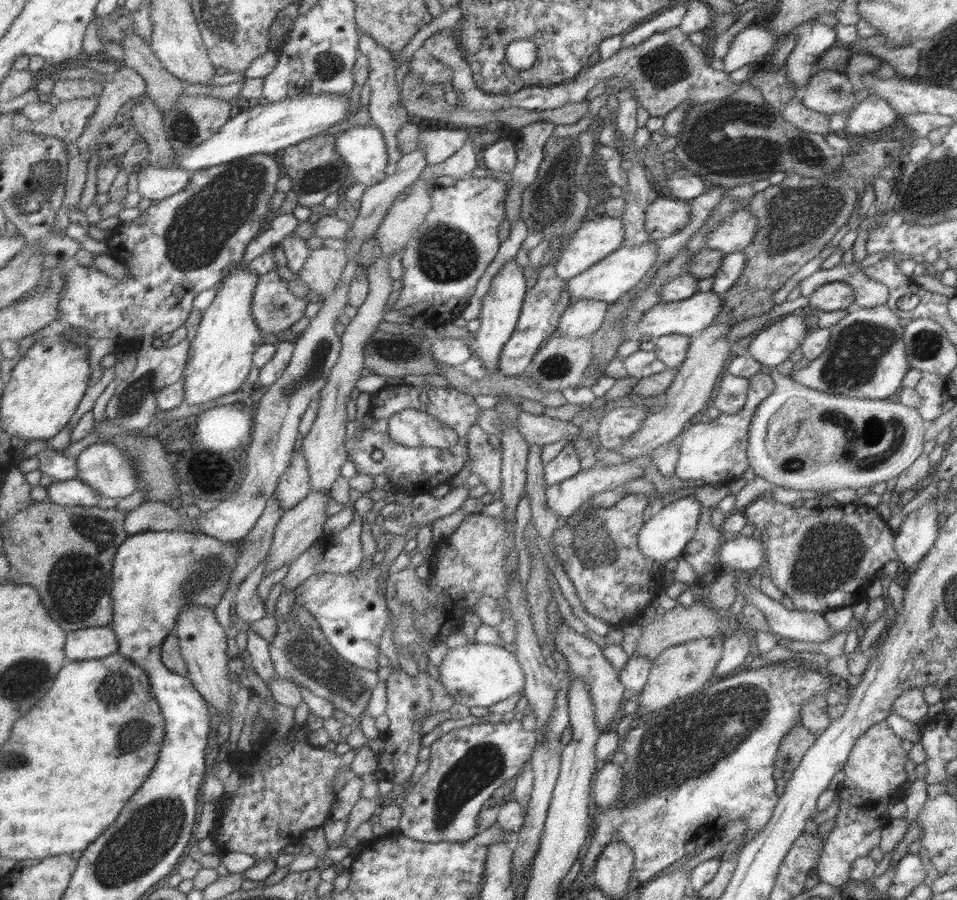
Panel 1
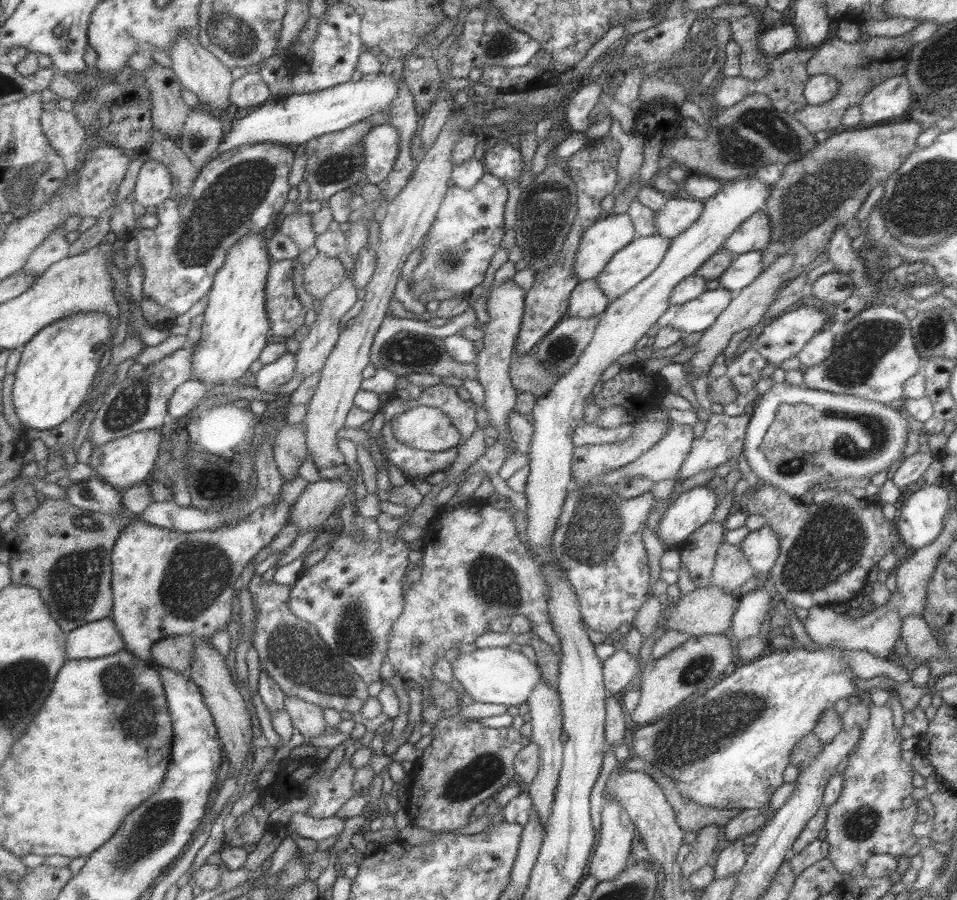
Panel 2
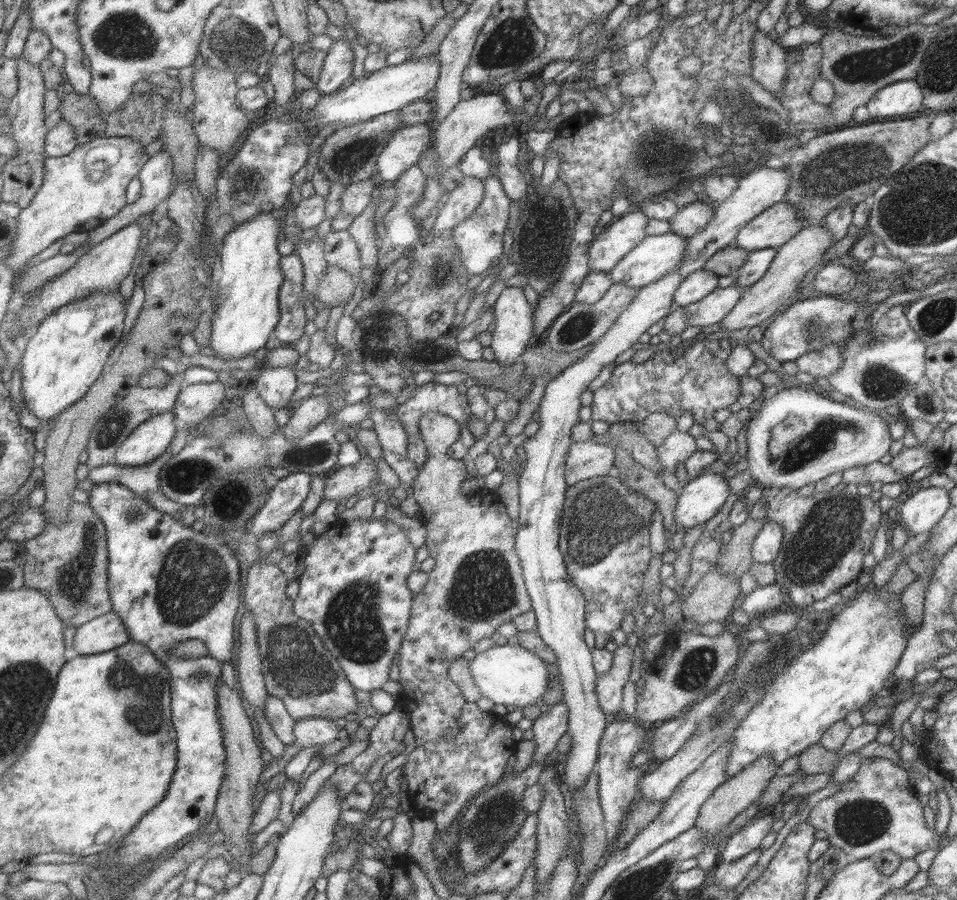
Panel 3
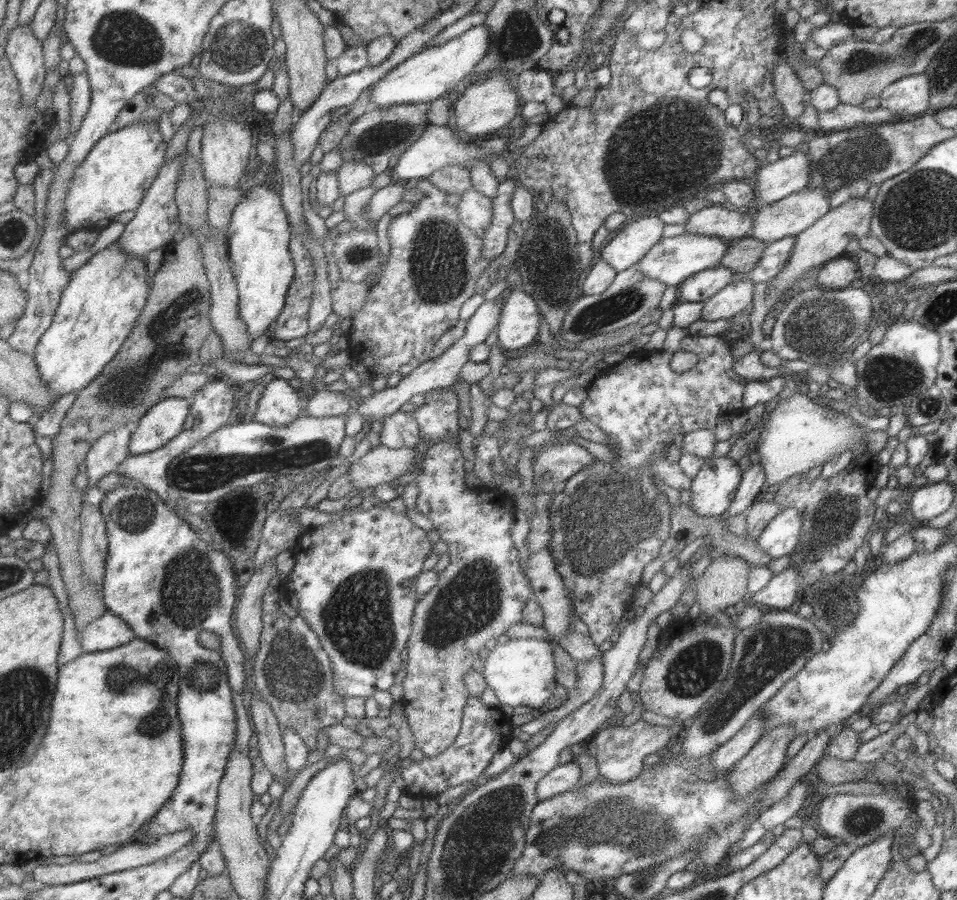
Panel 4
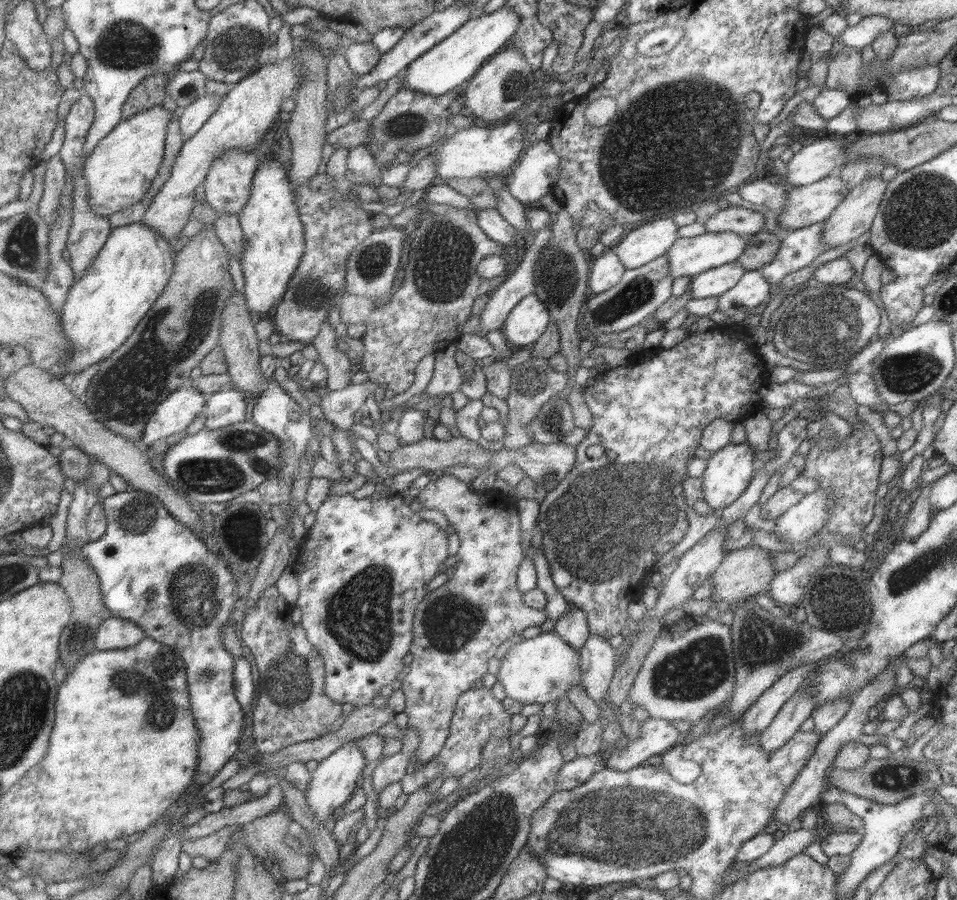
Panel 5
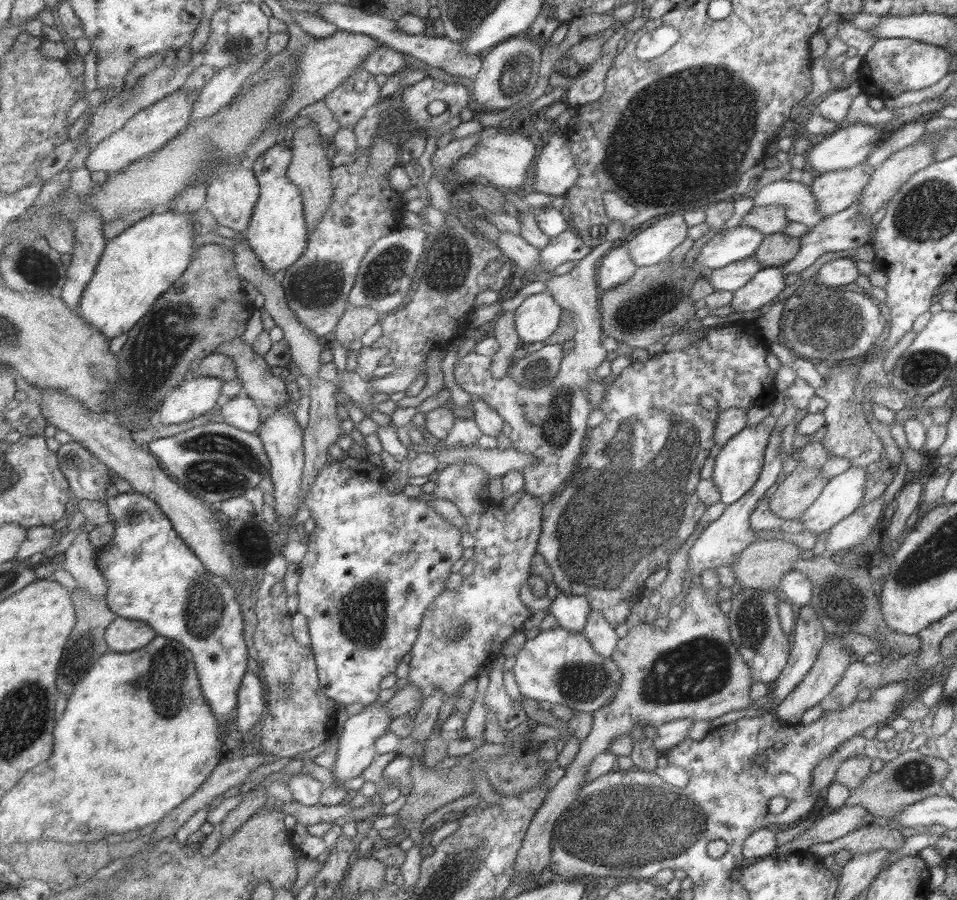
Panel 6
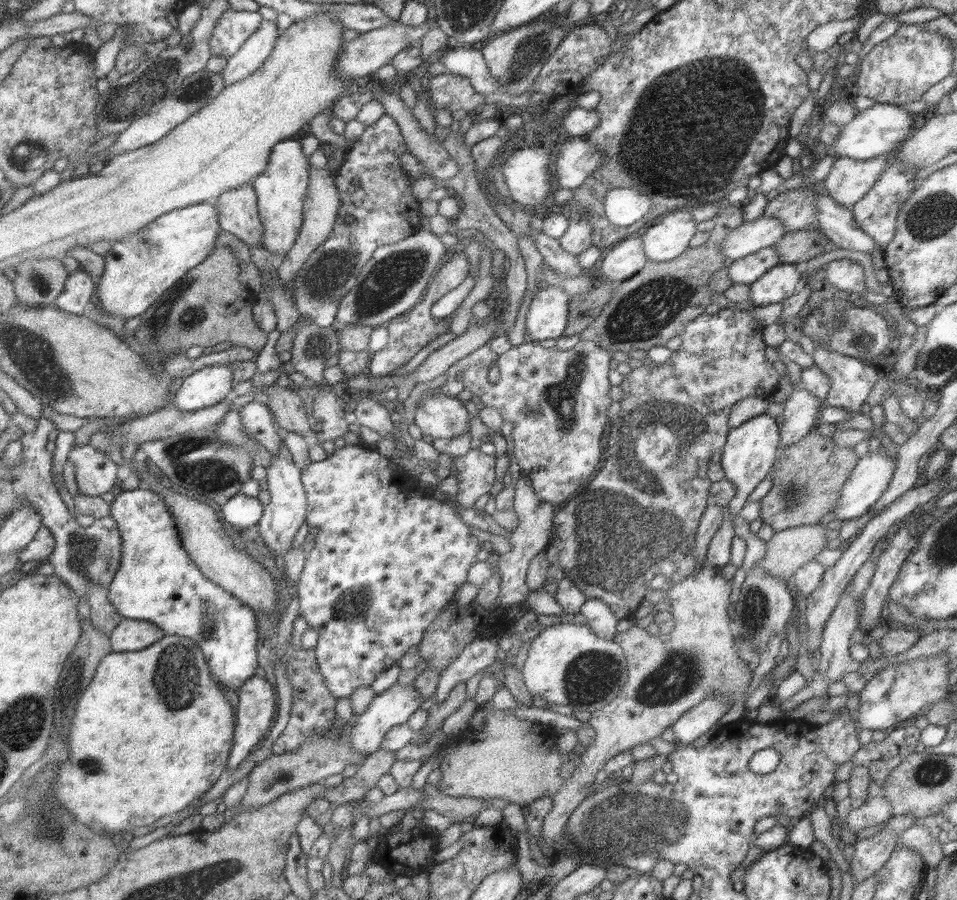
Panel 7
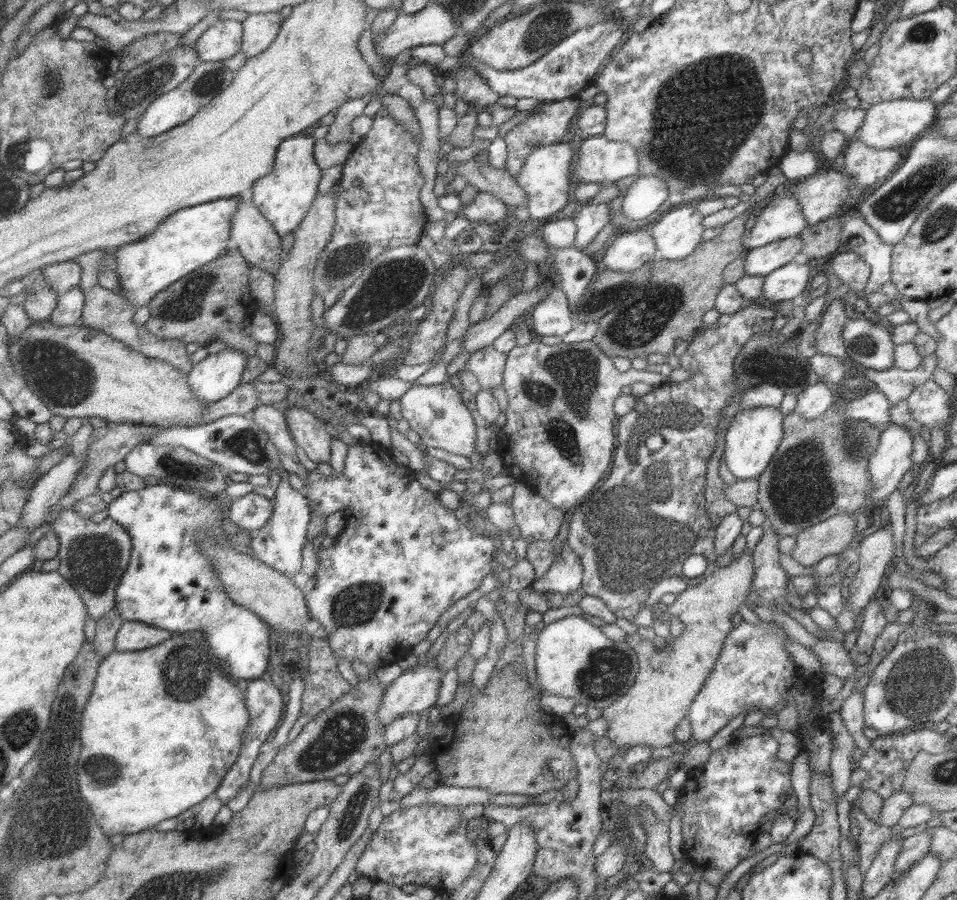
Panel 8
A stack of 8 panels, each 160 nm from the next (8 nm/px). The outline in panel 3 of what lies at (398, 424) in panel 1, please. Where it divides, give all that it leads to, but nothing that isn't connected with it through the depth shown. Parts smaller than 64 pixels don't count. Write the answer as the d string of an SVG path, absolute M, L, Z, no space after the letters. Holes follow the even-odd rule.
M428 412L420 418L418 433L425 443L427 460L418 467L419 472L410 484L411 494L420 508L418 517L426 528L424 545L428 556L435 559L433 569L427 572L427 583L412 597L408 627L398 650L398 682L407 702L405 708L409 710L409 726L415 746L438 742L440 738L454 738L459 732L458 720L466 700L459 687L448 677L448 664L461 658L461 654L472 649L479 640L495 636L496 628L501 623L512 621L519 614L531 610L514 547L518 521L507 516L501 501L489 502L485 506L481 502L480 490L475 492L475 496L465 496L461 491L461 482L468 477L463 460L453 460L448 455L449 446L458 437L459 431L460 424L444 414Z

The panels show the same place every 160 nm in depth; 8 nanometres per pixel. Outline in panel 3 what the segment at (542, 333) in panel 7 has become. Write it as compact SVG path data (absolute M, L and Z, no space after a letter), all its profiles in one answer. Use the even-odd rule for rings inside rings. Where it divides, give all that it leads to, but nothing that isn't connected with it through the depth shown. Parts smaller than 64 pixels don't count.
M505 287L495 299L493 310L495 328L491 334L490 344L494 355L493 362L499 368L507 368L509 364L519 361L521 354L532 344L534 310L525 301L523 291L519 287Z

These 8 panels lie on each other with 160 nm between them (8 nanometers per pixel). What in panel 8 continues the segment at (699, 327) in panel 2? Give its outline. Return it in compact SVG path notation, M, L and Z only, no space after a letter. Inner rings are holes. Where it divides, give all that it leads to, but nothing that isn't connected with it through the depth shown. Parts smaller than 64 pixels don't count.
M793 261L772 270L764 276L762 298L765 303L782 300L797 301L809 282L807 263L797 264Z

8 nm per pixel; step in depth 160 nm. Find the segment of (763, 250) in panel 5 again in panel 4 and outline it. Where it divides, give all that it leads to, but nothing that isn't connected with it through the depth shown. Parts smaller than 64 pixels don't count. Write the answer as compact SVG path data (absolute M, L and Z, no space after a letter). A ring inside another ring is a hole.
M745 236L729 243L720 265L729 268L734 273L750 272L766 249L766 242Z

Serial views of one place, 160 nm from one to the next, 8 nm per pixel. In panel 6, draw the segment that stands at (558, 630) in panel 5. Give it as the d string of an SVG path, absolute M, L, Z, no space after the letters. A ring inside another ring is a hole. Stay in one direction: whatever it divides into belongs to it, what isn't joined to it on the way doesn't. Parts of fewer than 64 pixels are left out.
M557 592L548 612L557 620L559 627L573 632L581 632L590 612L584 596Z

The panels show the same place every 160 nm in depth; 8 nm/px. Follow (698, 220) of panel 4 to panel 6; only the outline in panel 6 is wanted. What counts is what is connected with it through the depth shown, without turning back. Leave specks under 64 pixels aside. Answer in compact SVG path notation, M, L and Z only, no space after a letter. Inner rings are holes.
M768 204L765 206L753 205L743 216L739 226L750 226L764 235L781 233L781 230L790 222L784 206Z

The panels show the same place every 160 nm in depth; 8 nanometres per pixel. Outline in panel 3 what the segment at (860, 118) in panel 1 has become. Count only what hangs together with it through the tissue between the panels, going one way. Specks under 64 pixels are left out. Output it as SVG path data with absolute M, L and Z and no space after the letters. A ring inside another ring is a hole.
M913 79L899 80L872 94L865 106L870 118L903 118L921 108L923 93Z

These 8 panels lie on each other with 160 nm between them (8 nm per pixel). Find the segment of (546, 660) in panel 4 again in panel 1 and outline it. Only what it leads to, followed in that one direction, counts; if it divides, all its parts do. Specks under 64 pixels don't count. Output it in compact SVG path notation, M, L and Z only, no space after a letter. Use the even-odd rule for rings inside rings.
M497 642L470 643L455 649L448 649L439 665L439 682L455 703L483 708L511 698L524 689L524 674L515 655L503 649Z

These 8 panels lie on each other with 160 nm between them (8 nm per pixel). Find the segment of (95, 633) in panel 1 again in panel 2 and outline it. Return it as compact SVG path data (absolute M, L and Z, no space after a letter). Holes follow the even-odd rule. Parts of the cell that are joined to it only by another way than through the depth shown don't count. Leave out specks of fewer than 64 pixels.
M113 617L102 618L68 632L68 659L101 658L126 648Z

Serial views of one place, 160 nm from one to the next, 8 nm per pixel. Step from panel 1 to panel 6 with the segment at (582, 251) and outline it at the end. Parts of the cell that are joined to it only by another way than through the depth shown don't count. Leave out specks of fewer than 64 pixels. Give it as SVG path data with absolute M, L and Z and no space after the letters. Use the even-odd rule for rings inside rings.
M669 216L644 226L629 242L625 242L629 256L637 267L661 263L685 240L686 222L682 216Z

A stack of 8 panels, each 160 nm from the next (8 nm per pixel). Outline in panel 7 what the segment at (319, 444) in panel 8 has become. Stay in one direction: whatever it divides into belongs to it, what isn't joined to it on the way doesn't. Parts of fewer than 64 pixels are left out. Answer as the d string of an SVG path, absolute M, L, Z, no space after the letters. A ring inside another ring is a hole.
M274 383L260 389L257 398L261 402L269 399L269 403L265 406L267 410L271 411L281 432L300 434L305 439L307 446L316 443L309 424L309 413L304 408L299 395Z

